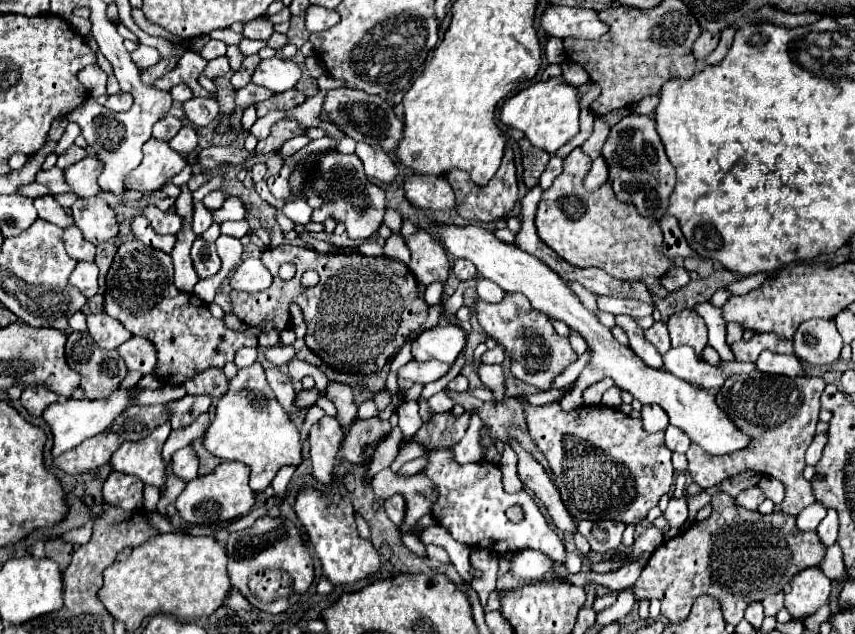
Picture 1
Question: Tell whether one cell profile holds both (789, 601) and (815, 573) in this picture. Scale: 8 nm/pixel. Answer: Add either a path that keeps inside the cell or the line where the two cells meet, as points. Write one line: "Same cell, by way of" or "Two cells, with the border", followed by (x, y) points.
Same cell, by way of (805, 601), (815, 591)

